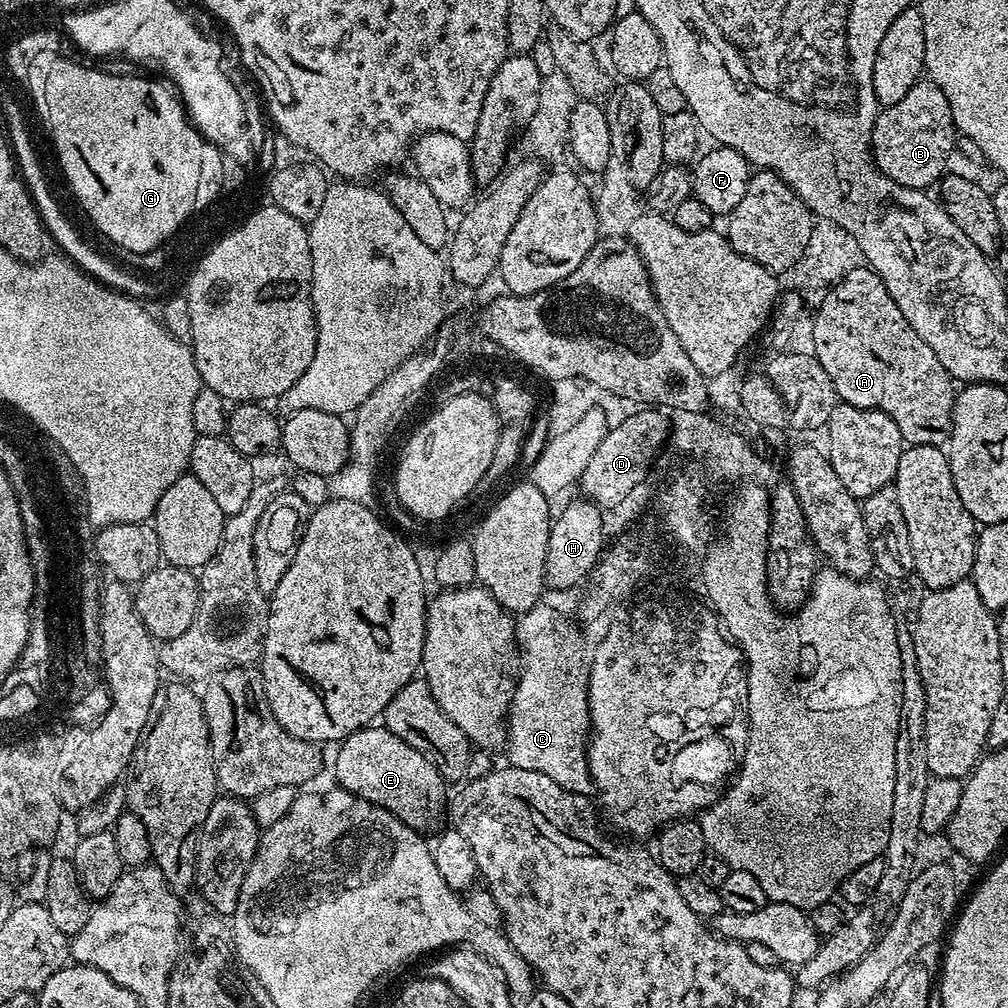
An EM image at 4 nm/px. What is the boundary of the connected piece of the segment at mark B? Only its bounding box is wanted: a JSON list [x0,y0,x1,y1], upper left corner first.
[872,78,958,190]

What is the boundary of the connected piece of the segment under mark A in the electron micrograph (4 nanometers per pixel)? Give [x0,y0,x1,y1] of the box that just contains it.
[810,266,957,446]

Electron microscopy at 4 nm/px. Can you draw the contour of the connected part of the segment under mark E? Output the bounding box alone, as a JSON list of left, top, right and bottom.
[335,726,446,830]

